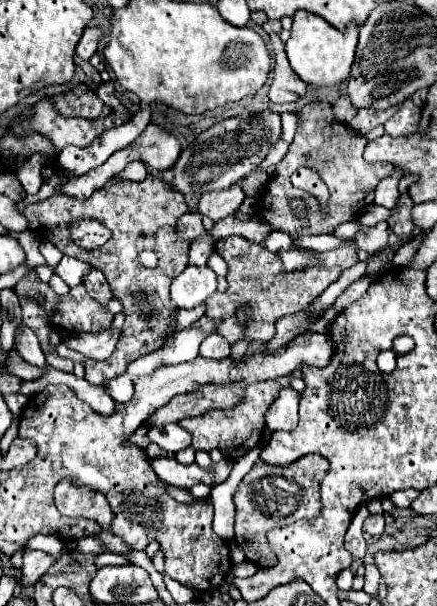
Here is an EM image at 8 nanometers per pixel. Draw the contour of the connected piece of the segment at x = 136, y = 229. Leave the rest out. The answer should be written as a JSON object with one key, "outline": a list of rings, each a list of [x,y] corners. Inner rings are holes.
{"outline":[[[148,176],[142,182],[108,182],[104,188],[96,190],[90,200],[76,202],[74,198],[54,194],[34,206],[28,206],[30,214],[30,230],[38,238],[48,238],[52,234],[52,244],[60,248],[60,252],[74,256],[82,262],[88,262],[92,268],[104,272],[112,298],[120,300],[122,312],[126,314],[120,340],[112,358],[106,362],[86,360],[86,374],[84,378],[94,384],[102,386],[104,380],[112,380],[118,374],[126,372],[126,366],[144,354],[152,354],[164,346],[164,340],[176,332],[172,328],[176,322],[176,310],[170,300],[170,284],[172,280],[188,266],[188,250],[190,244],[176,236],[176,224],[182,214],[188,212],[184,196],[170,188],[164,180],[156,176]],[[76,216],[96,216],[112,230],[112,238],[96,250],[80,250],[68,232],[70,218]],[[152,250],[158,254],[158,268],[144,268],[138,260],[138,252]]]}

